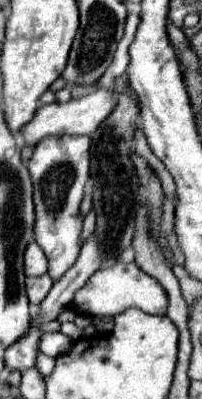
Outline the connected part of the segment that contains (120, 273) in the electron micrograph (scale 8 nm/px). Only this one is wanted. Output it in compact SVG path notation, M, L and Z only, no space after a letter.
M118 261L108 269L96 271L92 279L88 279L88 283L76 293L72 305L78 309L78 312L88 315L118 315L130 307L150 315L166 315L168 299L162 287L158 285L158 281L146 275L136 263Z

